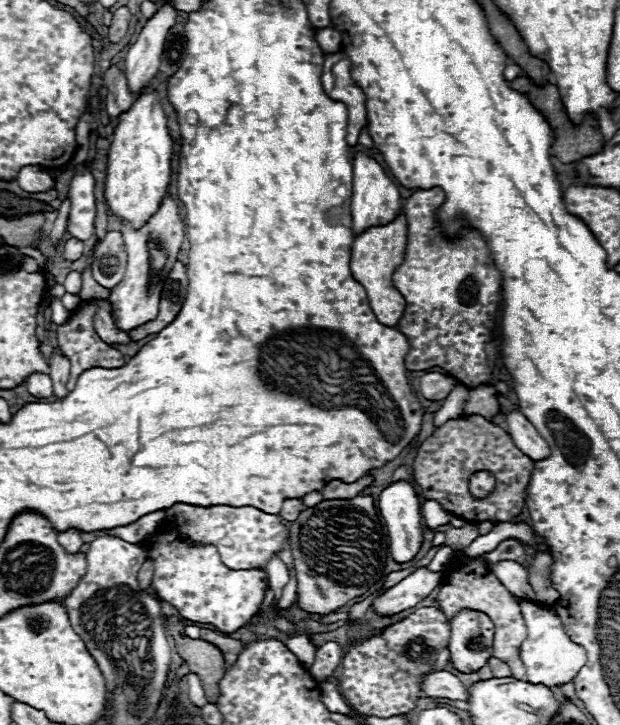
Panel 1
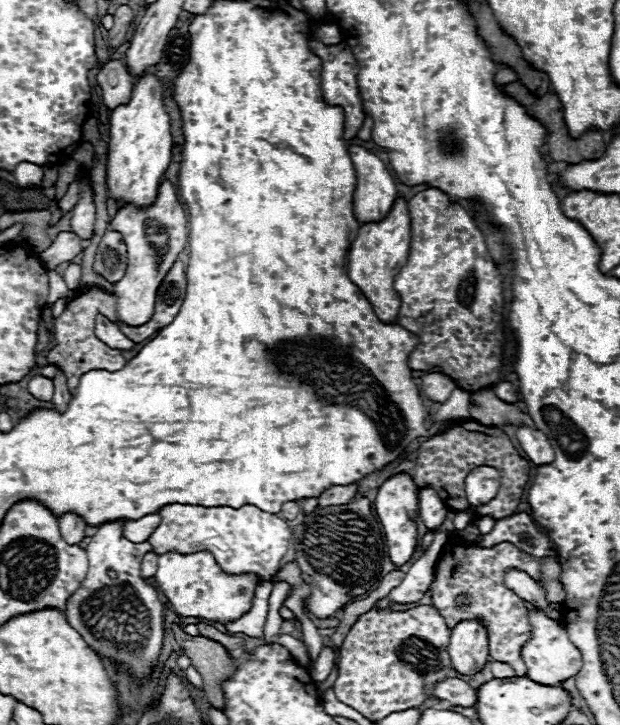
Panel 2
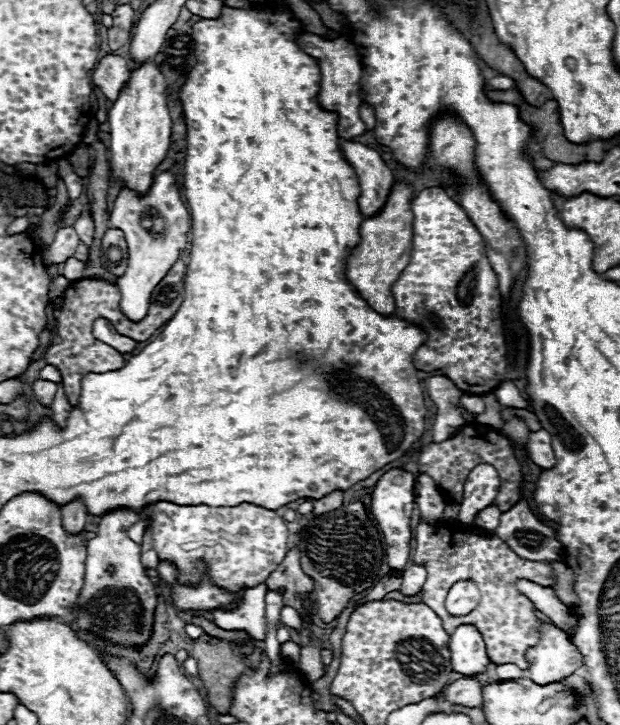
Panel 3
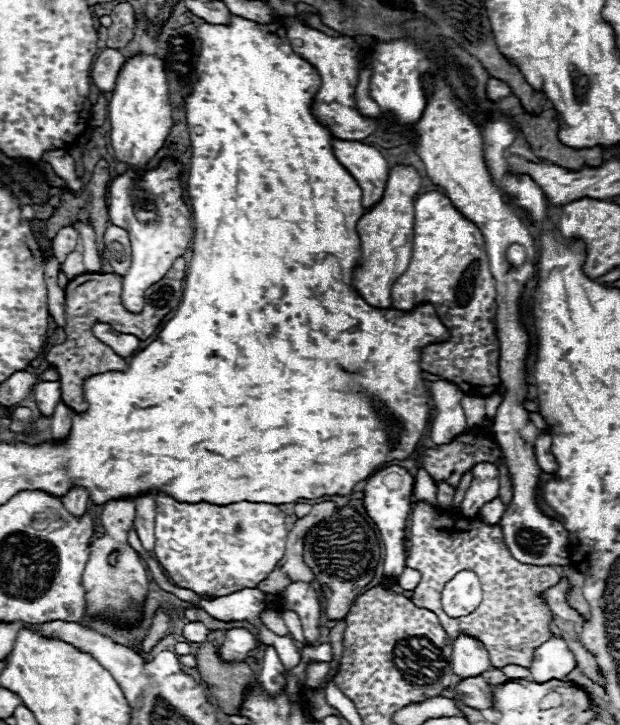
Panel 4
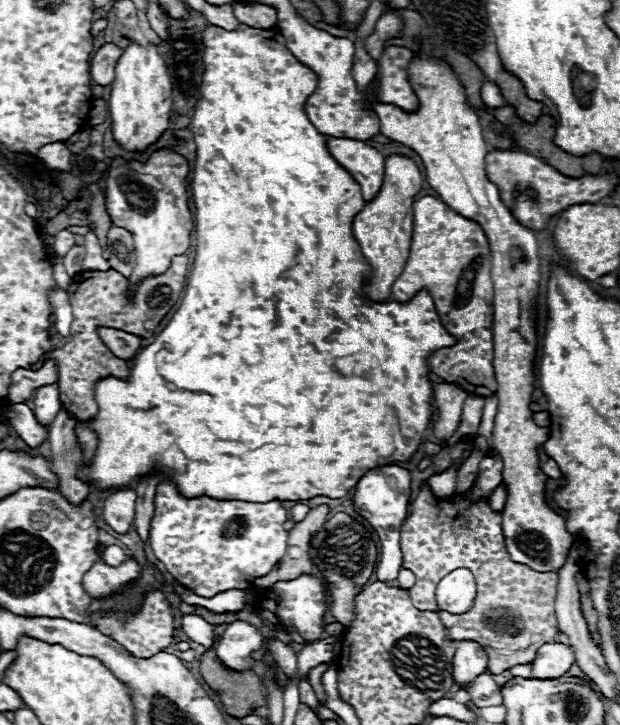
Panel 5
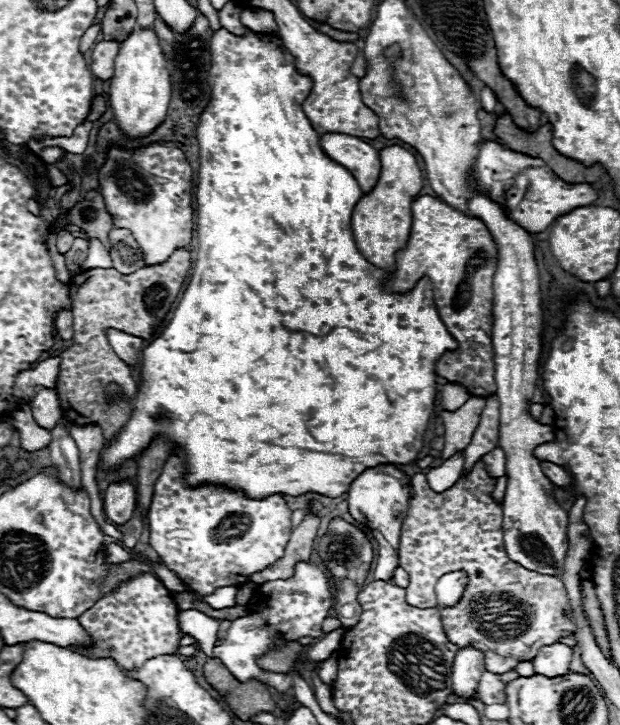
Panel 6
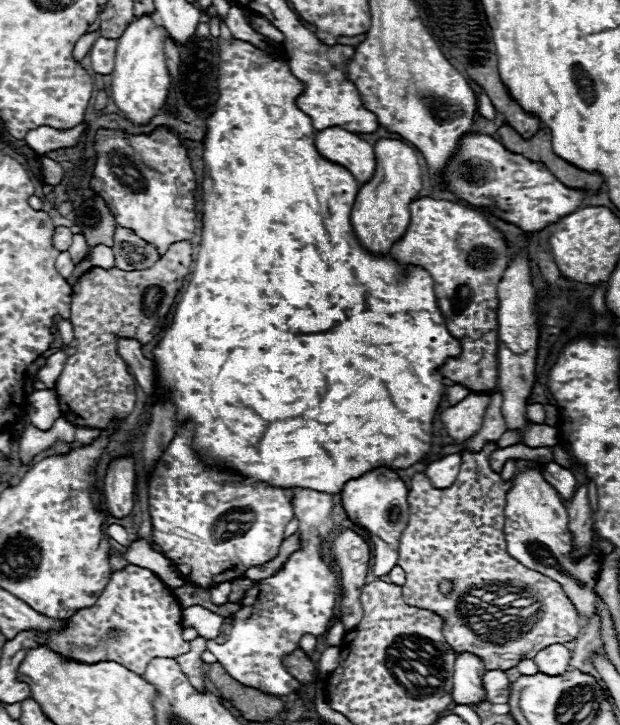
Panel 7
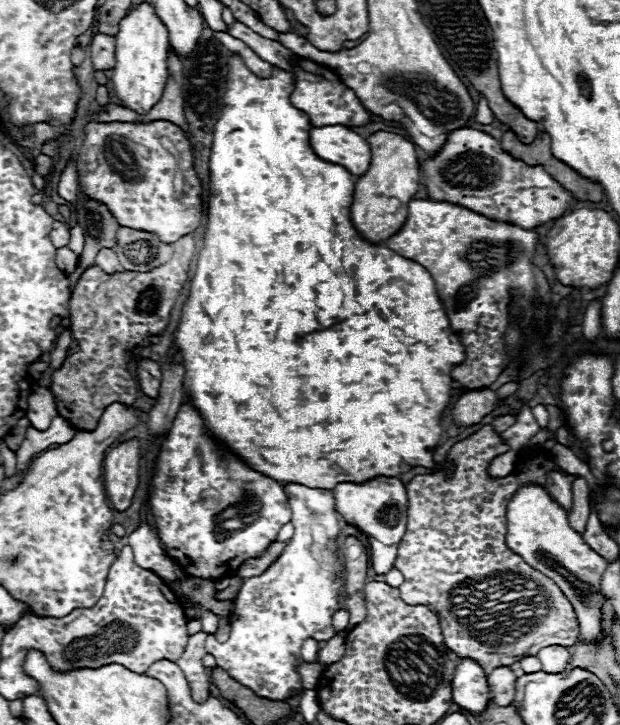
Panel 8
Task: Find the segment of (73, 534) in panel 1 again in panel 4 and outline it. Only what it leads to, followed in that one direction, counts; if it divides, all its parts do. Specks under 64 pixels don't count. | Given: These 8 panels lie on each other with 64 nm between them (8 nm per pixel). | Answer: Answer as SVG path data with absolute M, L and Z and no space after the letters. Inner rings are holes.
M72 488L72 490L62 498L62 504L64 504L64 508L66 508L72 516L80 518L80 516L86 512L86 508L88 508L88 494L86 494L84 488Z

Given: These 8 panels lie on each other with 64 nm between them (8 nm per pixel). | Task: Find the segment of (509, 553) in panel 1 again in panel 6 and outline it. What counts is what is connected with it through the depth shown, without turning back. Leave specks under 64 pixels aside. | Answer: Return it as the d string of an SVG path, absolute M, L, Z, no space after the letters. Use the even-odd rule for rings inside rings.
M482 460L476 462L468 476L460 476L460 480L442 494L428 488L424 474L416 474L412 478L414 496L410 498L410 510L402 526L398 554L400 566L410 574L406 602L416 608L436 606L434 586L440 576L456 570L468 572L468 594L462 598L460 606L442 610L444 632L458 648L474 644L482 650L488 672L504 674L516 664L532 660L542 646L570 636L576 626L562 612L566 606L562 580L558 576L532 572L508 558L502 542L502 506L492 500L492 490L494 480L488 478ZM490 596L496 600L514 598L514 604L518 604L524 618L518 622L520 626L494 626L492 630L480 630L478 622L472 618L472 606L486 602Z

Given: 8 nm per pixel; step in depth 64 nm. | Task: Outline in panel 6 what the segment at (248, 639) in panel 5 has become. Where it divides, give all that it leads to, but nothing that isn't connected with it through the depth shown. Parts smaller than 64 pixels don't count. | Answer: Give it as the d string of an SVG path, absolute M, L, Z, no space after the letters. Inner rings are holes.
M312 562L296 564L296 574L288 580L266 582L256 588L252 600L248 602L248 616L238 618L230 624L226 632L226 640L214 646L214 656L242 682L256 678L264 684L274 686L278 692L288 692L292 688L292 678L286 674L272 674L258 668L256 658L262 656L270 646L272 634L282 634L286 640L298 640L302 636L320 638L322 622L330 614L334 606L334 592L330 578Z

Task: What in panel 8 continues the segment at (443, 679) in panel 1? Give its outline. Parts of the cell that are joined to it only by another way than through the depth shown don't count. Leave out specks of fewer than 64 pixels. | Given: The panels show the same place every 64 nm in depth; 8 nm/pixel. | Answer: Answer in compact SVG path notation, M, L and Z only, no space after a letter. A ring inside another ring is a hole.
M496 668L488 678L488 688L492 694L492 702L496 702L498 706L510 706L514 700L514 684L516 684L516 674L508 668Z

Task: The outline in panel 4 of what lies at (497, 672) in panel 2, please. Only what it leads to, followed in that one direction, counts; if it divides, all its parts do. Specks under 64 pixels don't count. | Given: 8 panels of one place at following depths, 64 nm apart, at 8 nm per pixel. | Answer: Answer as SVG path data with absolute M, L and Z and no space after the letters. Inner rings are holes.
M510 664L510 666L504 666L502 668L502 674L508 676L510 680L518 680L518 678L528 678L530 676L530 670L528 668L522 668L522 666L516 666L516 664Z

